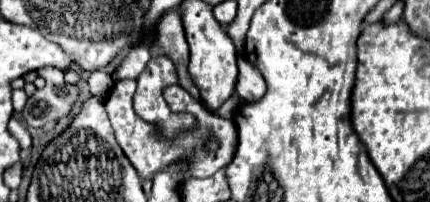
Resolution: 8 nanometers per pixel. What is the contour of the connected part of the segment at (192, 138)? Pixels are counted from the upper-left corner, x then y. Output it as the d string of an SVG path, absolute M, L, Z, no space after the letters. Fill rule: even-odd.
M133 79L115 81L115 85L111 87L111 91L107 93L109 99L105 99L103 105L105 105L105 111L109 115L109 121L111 121L113 129L115 129L115 137L117 137L123 153L127 155L127 159L131 161L131 165L137 169L137 173L139 173L139 177L143 181L145 179L151 181L155 177L155 173L159 173L165 167L175 165L175 163L177 165L183 165L183 173L187 177L205 179L205 177L211 177L213 173L217 173L221 167L225 167L233 159L235 143L237 143L235 123L233 121L227 121L227 119L221 119L221 117L209 113L187 91L183 91L179 85L169 85L167 89L163 89L163 97L169 103L171 111L175 111L175 113L181 113L181 111L193 113L197 117L197 127L193 131L177 137L173 143L165 143L165 141L155 139L155 129L151 125L147 125L145 121L141 121L135 115L135 111L131 107L133 91L135 91L135 81ZM211 137L219 141L219 147L215 151L209 151L207 149L207 143L209 143Z

